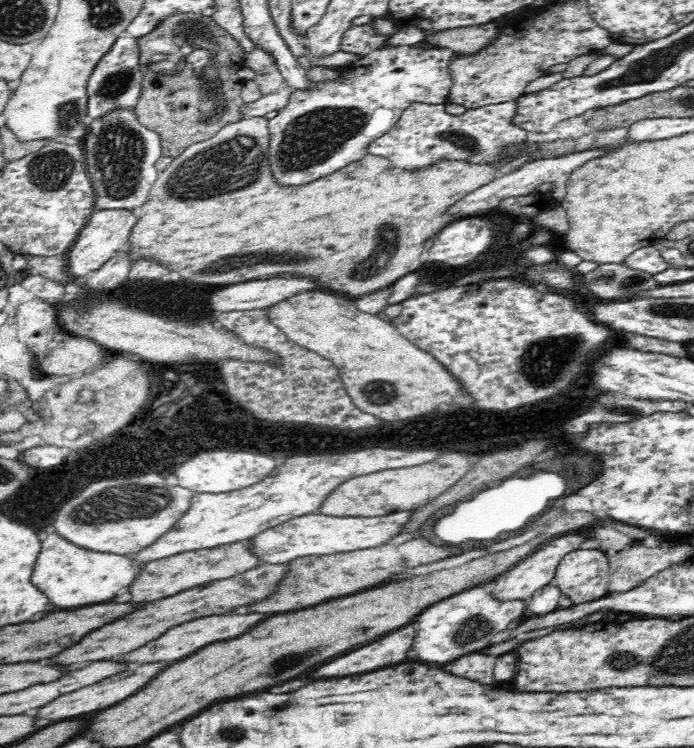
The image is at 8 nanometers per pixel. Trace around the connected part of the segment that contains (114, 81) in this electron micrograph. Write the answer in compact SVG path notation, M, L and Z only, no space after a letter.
M128 34L118 36L110 52L106 52L92 70L86 91L88 91L87 115L93 120L98 120L100 116L118 108L135 110L142 94L142 69L140 69L140 51L136 37Z

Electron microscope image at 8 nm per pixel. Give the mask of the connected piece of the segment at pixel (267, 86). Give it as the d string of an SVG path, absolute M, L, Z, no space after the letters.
M258 47L246 53L243 60L244 65L255 71L253 83L262 91L262 95L272 94L284 86L284 77L278 65L274 63L274 57L268 55L268 51Z

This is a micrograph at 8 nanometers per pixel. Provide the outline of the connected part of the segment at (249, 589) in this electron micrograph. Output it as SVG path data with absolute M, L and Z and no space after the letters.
M262 563L256 568L251 568L236 576L215 580L211 583L179 592L174 596L167 596L162 600L155 600L152 604L148 604L144 608L138 608L132 614L128 614L128 616L124 616L124 618L120 618L120 620L116 620L112 624L106 624L104 628L98 628L96 632L90 632L76 646L72 646L72 648L60 652L58 656L54 656L52 662L56 662L56 664L80 664L80 662L108 660L112 656L120 658L120 654L128 654L128 652L148 644L150 640L156 640L158 636L162 636L166 630L174 628L176 624L184 624L188 620L196 620L200 616L224 614L224 612L230 612L230 610L234 610L238 606L246 606L246 604L252 604L252 602L268 598L276 590L278 582L284 578L286 572L288 572L288 563Z

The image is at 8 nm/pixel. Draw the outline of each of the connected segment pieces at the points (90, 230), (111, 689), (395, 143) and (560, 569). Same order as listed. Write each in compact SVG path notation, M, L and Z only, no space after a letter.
M100 210L95 211L88 222L82 227L74 246L66 253L67 273L80 282L88 273L98 270L108 262L118 251L128 244L132 228L137 221L138 212L130 210Z
M162 662L160 664L139 664L138 666L132 666L132 668L124 670L124 672L118 672L120 676L112 676L112 678L108 676L108 680L102 680L100 684L92 684L88 688L80 688L80 690L68 694L68 696L60 696L60 700L56 700L54 704L48 704L48 706L40 708L36 716L38 718L48 718L48 720L64 720L64 718L74 718L74 716L82 716L82 714L104 710L108 706L114 706L114 704L126 700L128 696L132 696L140 688L144 688L158 672L162 672L162 668L164 668Z
M517 98L500 104L468 108L464 114L454 116L445 111L445 103L415 102L404 110L398 122L384 136L369 145L369 154L389 159L393 168L402 171L432 167L447 159L492 165L507 158L509 147L527 140L527 131L512 124L516 107Z
M572 550L558 564L553 578L565 596L582 604L609 595L609 554L601 550Z

